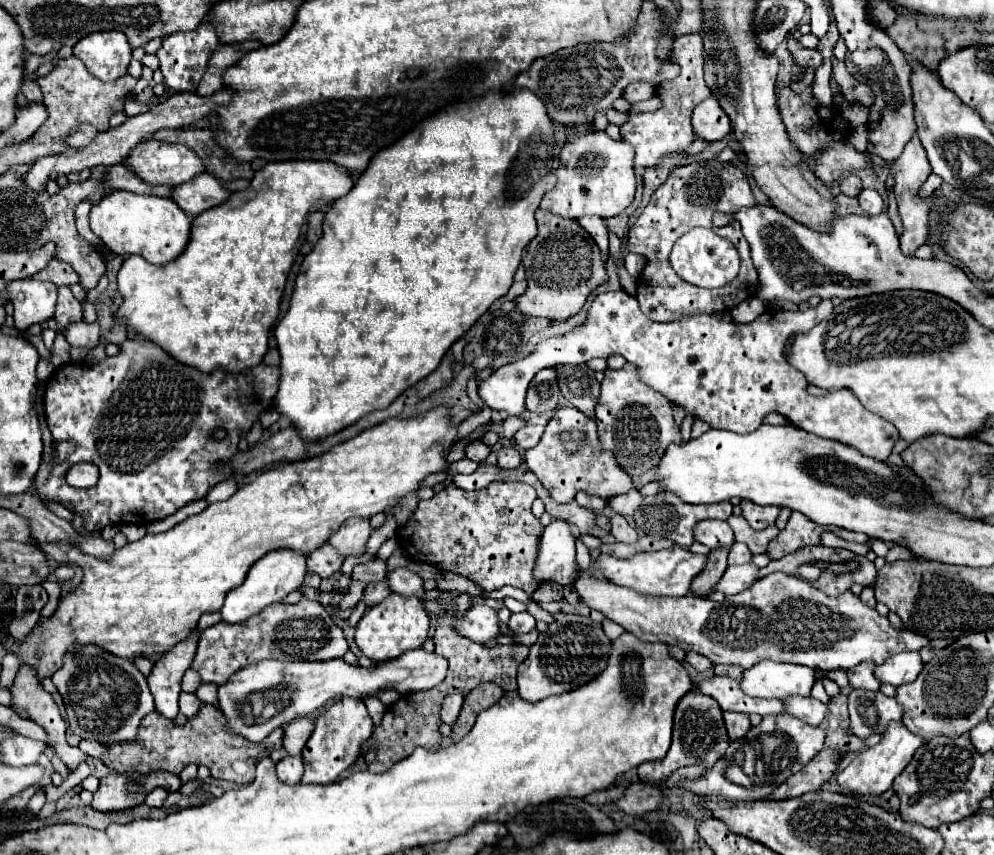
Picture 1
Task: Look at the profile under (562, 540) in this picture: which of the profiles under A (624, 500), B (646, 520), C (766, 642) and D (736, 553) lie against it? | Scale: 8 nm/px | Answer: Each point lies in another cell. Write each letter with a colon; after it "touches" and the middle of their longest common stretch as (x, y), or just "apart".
A: apart
B: apart
C: touches (574, 576)
D: apart

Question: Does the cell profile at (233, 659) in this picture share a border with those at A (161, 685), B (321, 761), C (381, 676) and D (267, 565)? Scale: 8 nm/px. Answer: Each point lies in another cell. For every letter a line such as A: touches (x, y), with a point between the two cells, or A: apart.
A: touches (196, 649)
B: apart
C: touches (278, 659)
D: touches (251, 615)

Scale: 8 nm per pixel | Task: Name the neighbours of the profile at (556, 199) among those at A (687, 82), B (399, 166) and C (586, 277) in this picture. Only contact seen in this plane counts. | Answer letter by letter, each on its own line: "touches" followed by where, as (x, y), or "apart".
A: touches (632, 147)
B: touches (556, 178)
C: touches (557, 214)

